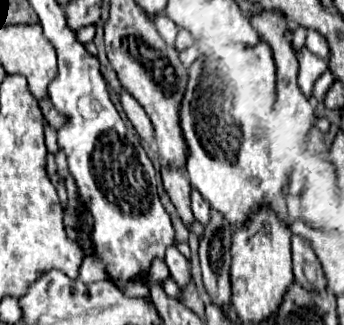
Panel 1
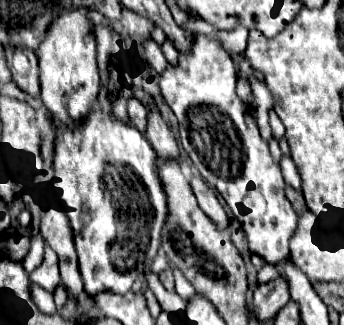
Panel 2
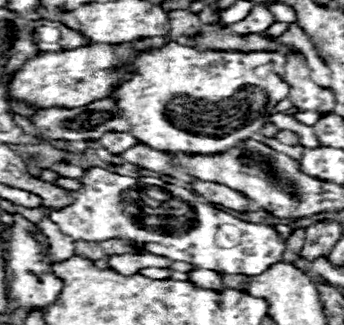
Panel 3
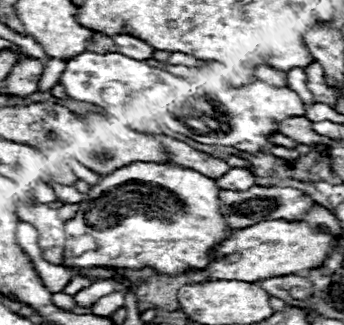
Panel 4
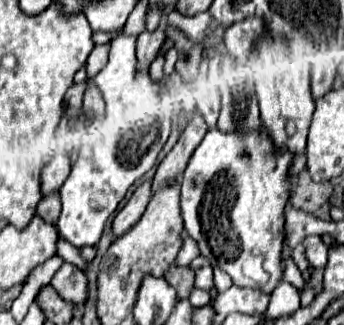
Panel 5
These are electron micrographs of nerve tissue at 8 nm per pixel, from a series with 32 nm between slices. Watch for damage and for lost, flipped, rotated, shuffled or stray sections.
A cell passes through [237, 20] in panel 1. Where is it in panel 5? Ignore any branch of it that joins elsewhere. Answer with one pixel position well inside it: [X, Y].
[240, 300]

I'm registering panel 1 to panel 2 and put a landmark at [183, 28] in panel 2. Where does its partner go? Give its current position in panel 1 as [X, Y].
[143, 289]

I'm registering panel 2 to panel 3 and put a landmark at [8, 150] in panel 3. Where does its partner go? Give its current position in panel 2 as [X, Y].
[128, 4]

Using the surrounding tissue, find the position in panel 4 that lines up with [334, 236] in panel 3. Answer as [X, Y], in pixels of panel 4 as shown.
[5, 85]

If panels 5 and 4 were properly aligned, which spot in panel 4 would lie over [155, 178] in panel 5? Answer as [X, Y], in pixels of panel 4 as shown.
[159, 133]

